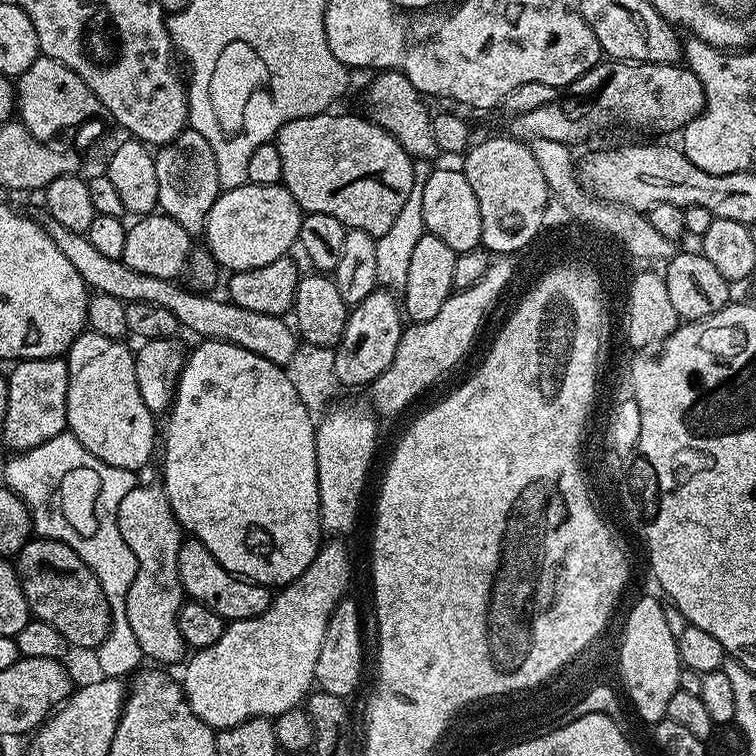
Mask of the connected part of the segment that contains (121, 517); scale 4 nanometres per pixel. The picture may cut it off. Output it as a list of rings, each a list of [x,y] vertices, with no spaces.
[[[158,482],[144,486],[137,484],[124,493],[116,511],[116,521],[122,540],[133,551],[139,566],[125,596],[125,623],[133,627],[145,659],[152,659],[160,666],[174,664],[186,654],[186,645],[177,624],[178,610],[184,601],[177,564],[184,532],[170,509],[163,485]]]

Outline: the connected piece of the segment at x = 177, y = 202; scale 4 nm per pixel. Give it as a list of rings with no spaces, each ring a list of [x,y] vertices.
[[[189,126],[178,134],[178,138],[163,145],[155,153],[155,157],[158,170],[159,211],[165,216],[174,218],[174,222],[178,222],[178,226],[182,226],[182,230],[191,234],[203,233],[204,223],[210,214],[210,206],[214,206],[217,196],[222,191],[218,182],[218,162],[214,162],[214,150],[210,150],[210,142],[206,142],[206,138],[202,138],[202,134],[198,134]]]

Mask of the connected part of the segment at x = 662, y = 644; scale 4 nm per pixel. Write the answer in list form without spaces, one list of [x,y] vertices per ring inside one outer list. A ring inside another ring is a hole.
[[[644,596],[641,598],[640,601],[637,602],[636,605],[633,606],[632,609],[628,610],[626,612],[626,615],[623,617],[623,629],[622,631],[619,633],[619,637],[618,637],[618,644],[620,644],[620,680],[622,683],[624,683],[624,690],[622,689],[623,695],[626,697],[627,700],[627,696],[628,695],[628,700],[630,703],[632,703],[632,708],[634,711],[637,712],[638,715],[641,716],[642,719],[645,720],[646,723],[648,723],[648,726],[654,726],[655,724],[657,724],[659,722],[659,720],[665,719],[666,717],[666,706],[670,706],[670,698],[674,698],[674,694],[678,691],[680,691],[680,669],[682,667],[681,662],[680,662],[680,651],[678,650],[678,646],[676,645],[677,642],[677,637],[674,634],[670,634],[670,626],[666,623],[666,614],[664,613],[664,604],[661,603],[661,601],[656,601],[654,597],[652,596]]]

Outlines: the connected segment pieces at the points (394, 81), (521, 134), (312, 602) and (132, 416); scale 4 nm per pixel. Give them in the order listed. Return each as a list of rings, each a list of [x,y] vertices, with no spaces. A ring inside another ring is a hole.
[[[384,70],[372,80],[368,93],[364,96],[364,104],[368,107],[367,119],[386,130],[401,144],[408,155],[413,158],[432,158],[437,155],[438,149],[434,142],[434,134],[430,134],[430,111],[425,97],[410,82],[410,78],[403,72]]]
[[[633,60],[609,63],[608,81],[600,88],[600,101],[596,108],[588,108],[581,116],[571,116],[561,102],[540,106],[526,114],[518,114],[507,121],[507,135],[513,140],[531,142],[546,138],[576,146],[579,140],[607,124],[629,124],[632,128],[645,128],[648,132],[676,132],[687,128],[694,118],[704,113],[702,82],[683,63],[635,64]]]
[[[332,538],[321,543],[318,554],[310,566],[298,579],[283,585],[273,595],[272,604],[258,618],[231,621],[225,627],[222,638],[214,642],[214,646],[193,651],[187,657],[188,665],[184,668],[182,687],[188,700],[190,710],[202,718],[214,730],[238,726],[243,720],[255,716],[275,718],[291,708],[301,707],[306,697],[316,684],[316,667],[318,653],[322,650],[322,638],[326,638],[326,622],[330,622],[330,614],[336,603],[345,599],[348,583],[352,580],[352,560],[348,552],[339,544],[339,539]]]
[[[91,330],[80,333],[79,338],[69,346],[66,353],[68,361],[68,389],[66,390],[67,431],[71,432],[78,442],[94,458],[106,462],[110,466],[125,468],[131,472],[140,467],[152,456],[152,451],[158,448],[158,420],[138,394],[138,378],[136,377],[136,357],[133,349],[127,348],[124,340],[106,338]]]

